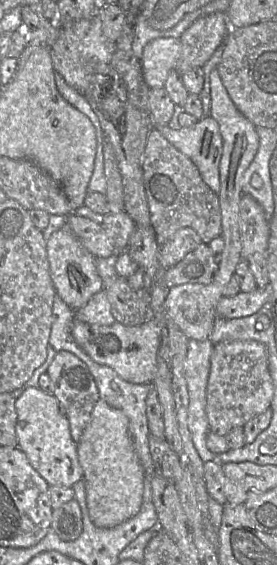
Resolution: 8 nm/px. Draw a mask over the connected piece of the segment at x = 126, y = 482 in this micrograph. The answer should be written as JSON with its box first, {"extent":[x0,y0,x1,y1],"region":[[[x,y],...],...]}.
{"extent":[77,398,145,528],"region":[[[100,398],[77,443],[77,455],[83,469],[88,513],[94,526],[112,528],[134,517],[142,504],[145,472],[134,450],[126,415]]]}

